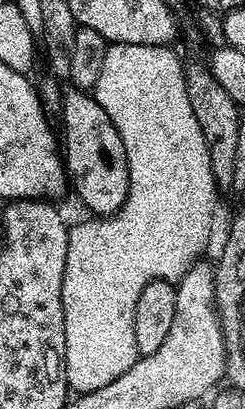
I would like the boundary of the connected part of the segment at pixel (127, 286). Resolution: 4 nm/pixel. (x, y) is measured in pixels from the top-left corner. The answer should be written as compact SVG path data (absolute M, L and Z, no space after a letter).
M112 43L108 46L102 62L100 76L93 88L95 100L101 105L105 113L109 113L109 121L121 133L123 142L123 152L127 155L127 168L129 169L129 189L121 209L114 215L106 217L88 218L88 223L79 223L70 228L67 233L67 252L65 253L65 275L61 285L61 297L63 298L63 308L65 309L65 361L63 362L63 372L67 374L67 386L72 392L82 393L84 391L96 391L109 381L117 381L125 369L129 369L139 359L137 341L133 338L133 313L137 313L137 297L141 297L141 289L149 285L154 279L165 279L168 281L178 281L182 279L184 273L197 262L200 262L203 250L207 247L207 242L211 239L211 226L215 223L215 178L213 169L209 165L209 149L205 145L205 137L197 125L197 121L190 117L185 117L185 75L182 70L174 71L167 67L162 71L163 59L159 55L153 55L153 49L149 45L143 44L123 44Z

